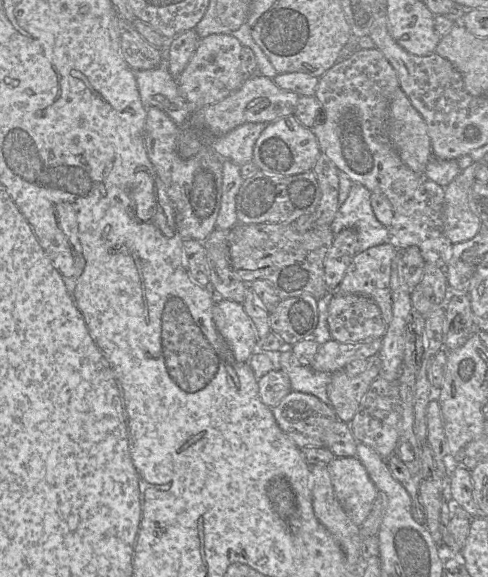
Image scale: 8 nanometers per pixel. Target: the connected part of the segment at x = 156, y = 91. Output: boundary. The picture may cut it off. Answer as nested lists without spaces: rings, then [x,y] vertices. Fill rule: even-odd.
[[[165,65],[152,70],[139,70],[135,71],[135,78],[139,90],[139,94],[142,100],[143,105],[148,109],[150,107],[155,107],[162,110],[166,113],[176,124],[182,126],[185,124],[190,124],[192,127],[196,127],[191,120],[191,115],[194,111],[197,111],[198,108],[203,107],[194,107],[190,105],[180,94],[177,79],[174,79],[167,70]]]

